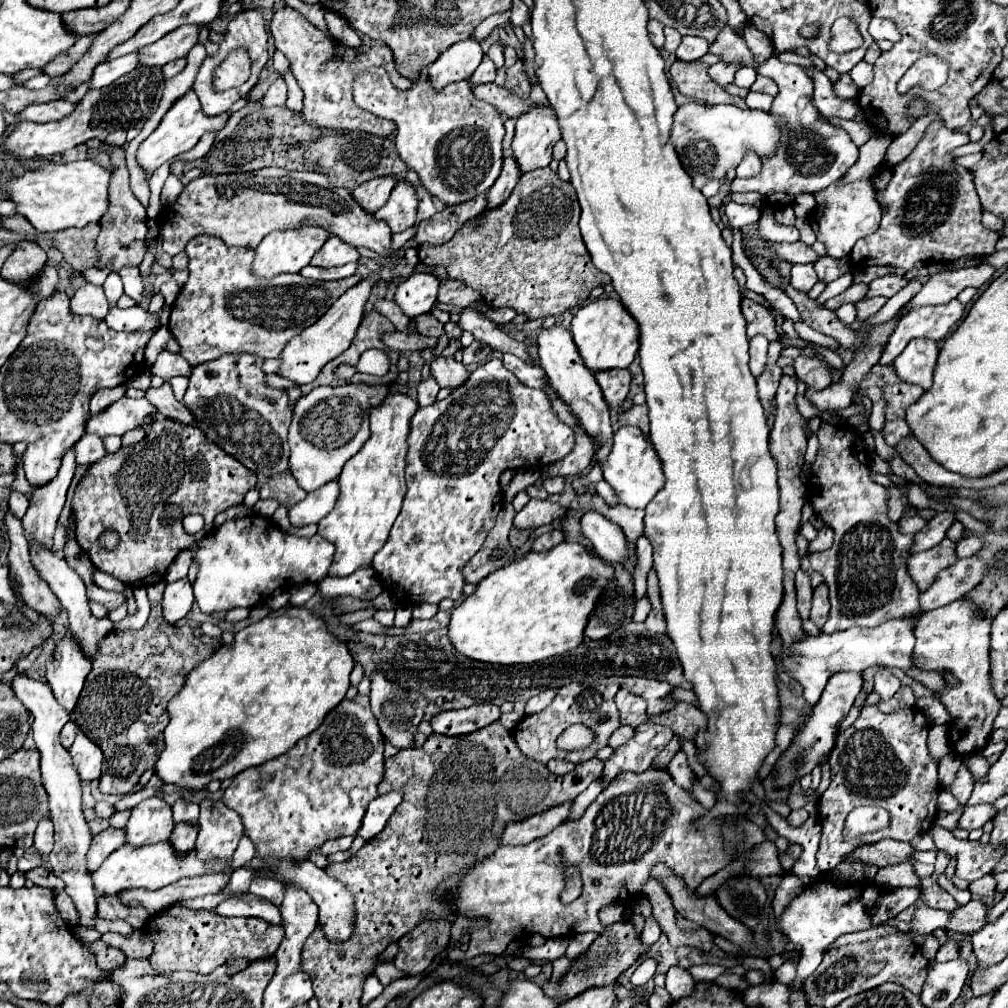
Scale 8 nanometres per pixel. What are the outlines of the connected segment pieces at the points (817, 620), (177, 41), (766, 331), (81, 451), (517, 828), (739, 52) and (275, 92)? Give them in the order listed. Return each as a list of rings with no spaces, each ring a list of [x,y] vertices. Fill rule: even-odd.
[[[821,584],[815,592],[813,592],[813,608],[811,608],[811,622],[817,628],[823,628],[823,624],[827,622],[829,616],[829,596],[827,596],[827,584]]]
[[[189,24],[181,26],[175,32],[165,34],[161,40],[145,46],[139,50],[139,64],[145,66],[163,66],[167,62],[173,62],[177,58],[185,58],[189,50],[197,44],[199,38],[199,26]]]
[[[743,298],[741,300],[741,312],[747,320],[747,336],[753,338],[755,334],[763,334],[769,342],[777,340],[777,332],[775,332],[775,318],[767,312],[767,308],[763,308],[761,304]]]
[[[83,434],[81,440],[73,446],[73,450],[77,464],[85,464],[85,466],[91,466],[105,456],[103,442],[97,434]]]
[[[571,802],[563,804],[563,806],[557,806],[557,808],[551,808],[549,812],[541,812],[537,816],[525,818],[521,822],[509,822],[503,830],[501,844],[507,844],[507,846],[529,844],[535,838],[547,836],[553,828],[557,828],[561,822],[565,822],[565,818],[569,814],[569,808],[571,808]]]
[[[725,26],[725,32],[717,36],[717,44],[709,46],[713,54],[719,54],[725,62],[743,62],[745,66],[753,66],[753,56],[741,36],[733,32],[731,26]]]
[[[279,76],[267,90],[267,94],[261,100],[261,106],[283,106],[285,104],[285,96],[287,96],[287,84],[285,80]]]

